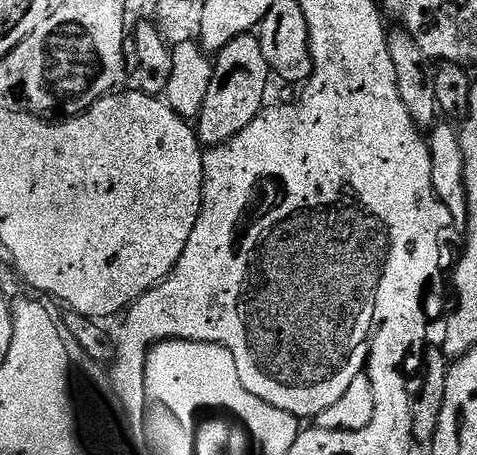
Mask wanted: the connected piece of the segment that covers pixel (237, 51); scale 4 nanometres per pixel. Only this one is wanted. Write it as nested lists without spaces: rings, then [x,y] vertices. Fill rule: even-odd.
[[[254,34],[239,35],[225,45],[214,56],[209,81],[209,93],[205,93],[205,105],[197,120],[200,144],[228,143],[234,135],[241,133],[249,121],[253,121],[264,110],[263,98],[267,95],[269,68],[261,53],[261,45]]]

